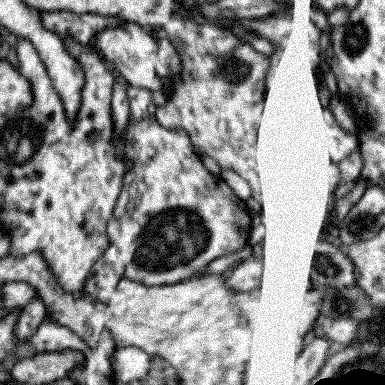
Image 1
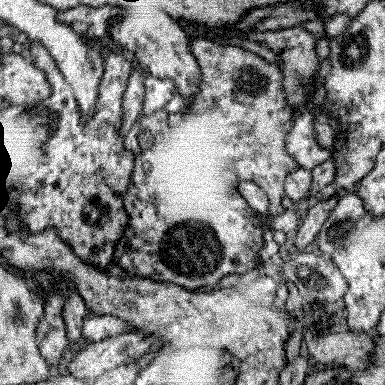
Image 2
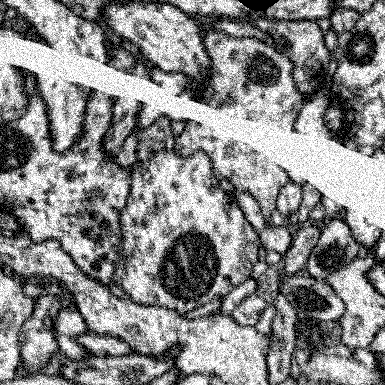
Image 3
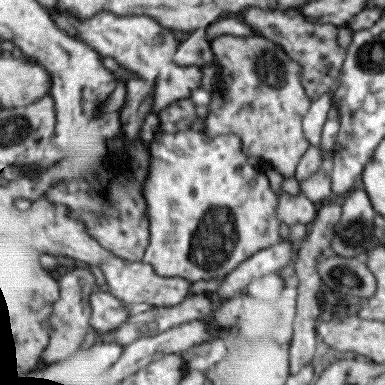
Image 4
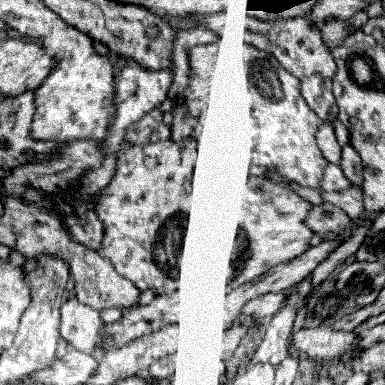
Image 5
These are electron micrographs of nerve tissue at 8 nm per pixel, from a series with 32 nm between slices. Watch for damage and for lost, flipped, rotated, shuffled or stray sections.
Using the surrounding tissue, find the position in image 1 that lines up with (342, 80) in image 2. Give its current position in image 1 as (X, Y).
(345, 68)

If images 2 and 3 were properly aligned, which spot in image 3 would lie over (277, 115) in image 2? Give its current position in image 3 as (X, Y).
(288, 101)

